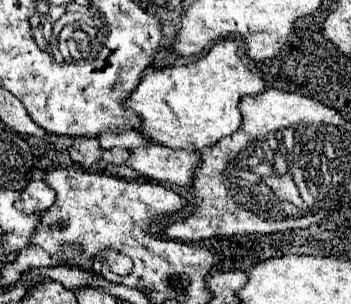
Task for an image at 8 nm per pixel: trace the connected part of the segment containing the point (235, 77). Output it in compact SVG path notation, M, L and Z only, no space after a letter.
M222 40L222 42L216 42L208 50L208 54L196 62L144 74L136 90L124 100L124 108L132 108L136 112L136 116L140 118L140 132L154 144L194 152L194 150L214 146L220 138L234 134L242 122L242 116L238 112L238 102L242 100L244 94L264 92L264 86L266 86L264 80L246 66L240 42Z

